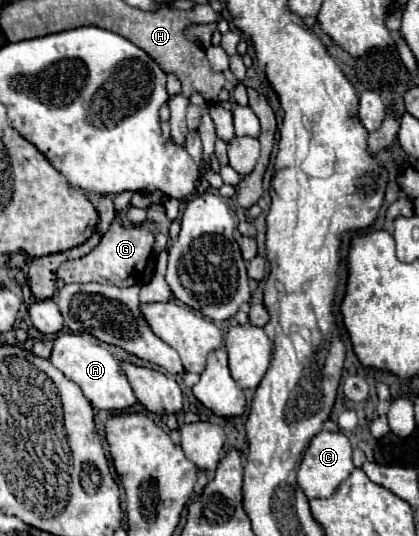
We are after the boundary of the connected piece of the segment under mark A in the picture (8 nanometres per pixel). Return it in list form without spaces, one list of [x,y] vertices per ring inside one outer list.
[[[58,332],[58,336],[52,340],[52,352],[50,352],[50,362],[72,382],[80,386],[84,396],[90,400],[94,408],[100,410],[110,410],[110,412],[120,412],[128,410],[134,402],[136,396],[128,384],[126,374],[122,372],[118,360],[104,348],[100,342],[88,334],[72,334],[72,332]]]

